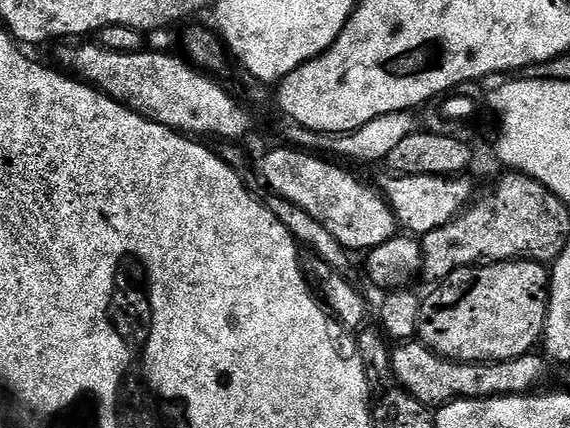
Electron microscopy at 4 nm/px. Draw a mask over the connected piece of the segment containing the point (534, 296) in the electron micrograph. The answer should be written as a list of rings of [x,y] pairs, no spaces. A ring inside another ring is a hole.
[[[519,259],[517,261],[498,261],[494,265],[475,265],[473,269],[461,269],[437,286],[435,293],[425,294],[422,310],[420,311],[420,323],[418,324],[417,340],[428,346],[434,353],[441,357],[447,357],[449,361],[511,361],[517,357],[523,357],[531,352],[534,345],[543,340],[546,332],[546,316],[548,315],[548,303],[550,302],[550,269],[541,261]]]

